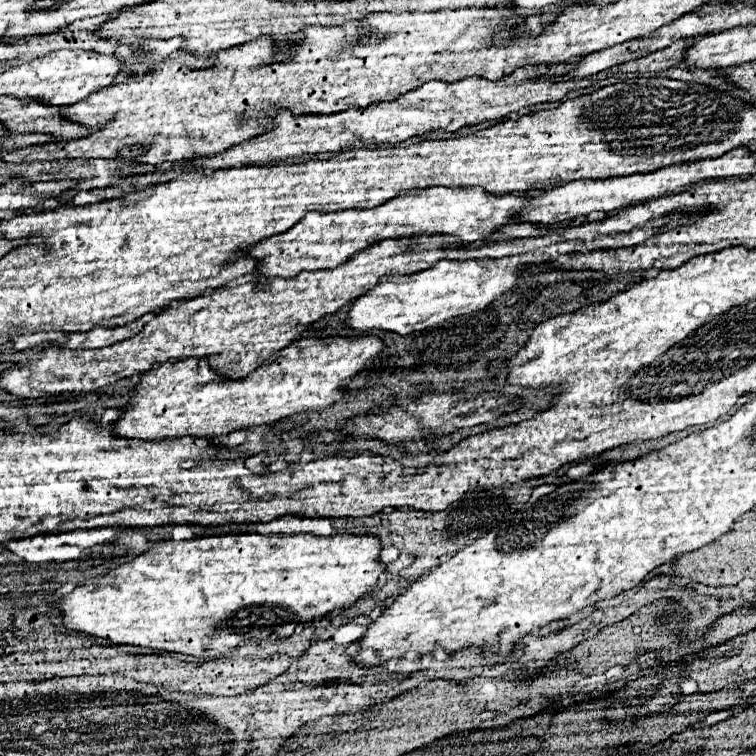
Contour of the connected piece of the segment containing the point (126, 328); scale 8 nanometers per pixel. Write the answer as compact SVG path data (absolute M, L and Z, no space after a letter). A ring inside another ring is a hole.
M138 318L138 320L134 320L130 324L124 324L124 326L118 326L118 328L92 328L90 332L84 332L84 334L82 332L80 334L70 334L68 344L64 344L64 346L70 348L70 350L76 350L76 348L104 348L104 346L110 346L110 344L116 344L124 338L134 336L144 326L146 326L146 320Z

